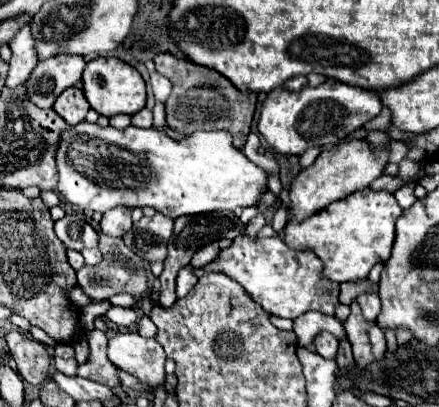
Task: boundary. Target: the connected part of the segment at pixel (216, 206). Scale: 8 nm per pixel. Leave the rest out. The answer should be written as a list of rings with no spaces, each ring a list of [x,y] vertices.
[[[79,122],[69,126],[61,134],[57,148],[57,170],[59,170],[59,194],[73,206],[91,212],[107,212],[117,206],[135,208],[151,206],[159,212],[179,218],[183,214],[191,216],[197,212],[213,210],[235,210],[237,206],[251,206],[259,200],[261,190],[267,184],[267,174],[255,166],[247,156],[231,144],[229,132],[195,132],[189,138],[173,140],[155,128],[135,128],[117,130],[113,126],[99,126],[97,122]]]

